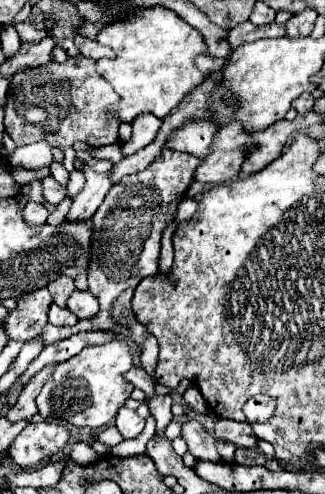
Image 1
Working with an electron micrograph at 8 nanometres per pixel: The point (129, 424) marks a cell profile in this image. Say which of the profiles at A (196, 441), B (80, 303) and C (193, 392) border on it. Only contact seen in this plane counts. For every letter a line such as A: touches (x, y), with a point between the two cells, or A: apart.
A: apart
B: apart
C: apart

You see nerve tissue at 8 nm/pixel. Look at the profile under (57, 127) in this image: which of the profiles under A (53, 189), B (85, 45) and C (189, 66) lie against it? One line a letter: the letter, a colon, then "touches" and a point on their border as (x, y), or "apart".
A: apart
B: touches (87, 56)
C: touches (113, 90)

